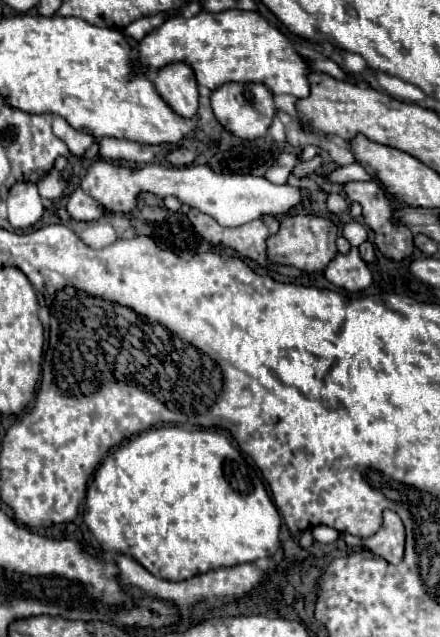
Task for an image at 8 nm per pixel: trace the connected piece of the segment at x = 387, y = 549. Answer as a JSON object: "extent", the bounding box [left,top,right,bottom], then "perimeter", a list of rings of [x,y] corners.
{"extent":[363,509,405,565],"perimeter":[[[387,509],[383,513],[381,529],[373,537],[365,539],[363,543],[375,555],[397,565],[403,559],[403,551],[405,551],[405,527],[403,527],[401,517],[395,511]]]}

